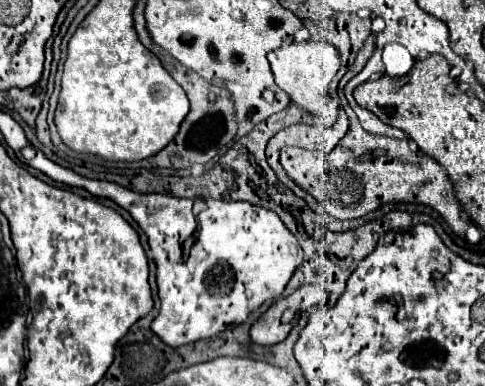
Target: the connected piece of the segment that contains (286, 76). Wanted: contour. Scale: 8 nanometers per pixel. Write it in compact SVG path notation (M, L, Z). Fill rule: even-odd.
M292 42L288 46L280 46L268 54L274 82L292 98L292 102L300 104L304 110L312 114L320 114L322 106L328 102L328 86L340 70L340 54L330 42Z

